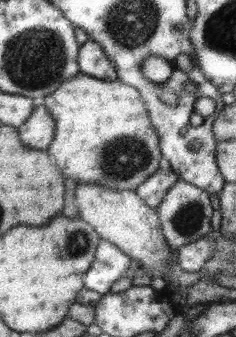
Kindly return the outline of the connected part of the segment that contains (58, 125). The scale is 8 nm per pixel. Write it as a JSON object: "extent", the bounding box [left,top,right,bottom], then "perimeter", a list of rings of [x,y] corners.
{"extent":[38,72,162,190],"perimeter":[[[79,72],[38,104],[46,108],[55,125],[56,136],[45,152],[54,156],[54,162],[65,178],[72,178],[77,184],[108,186],[112,190],[135,190],[159,169],[162,158],[159,136],[149,120],[139,92],[120,79],[100,80]]]}

